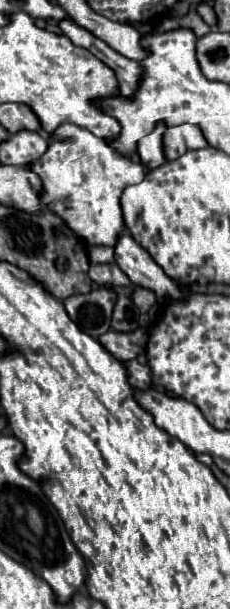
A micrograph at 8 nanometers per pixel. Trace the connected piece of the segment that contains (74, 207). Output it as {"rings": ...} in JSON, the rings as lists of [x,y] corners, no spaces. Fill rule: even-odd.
{"rings":[[[72,123],[58,127],[58,131],[50,137],[50,147],[46,155],[42,155],[42,159],[32,163],[32,171],[40,175],[42,179],[42,185],[44,185],[42,201],[76,233],[80,241],[84,241],[86,247],[114,247],[118,243],[120,235],[126,231],[126,223],[124,223],[122,207],[120,207],[122,189],[126,185],[140,183],[144,179],[144,167],[140,163],[134,163],[132,159],[120,155],[104,139]]]}

